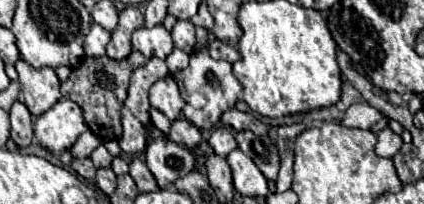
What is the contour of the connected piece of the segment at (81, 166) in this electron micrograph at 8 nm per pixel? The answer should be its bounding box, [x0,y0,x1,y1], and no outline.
[71,159,95,181]

